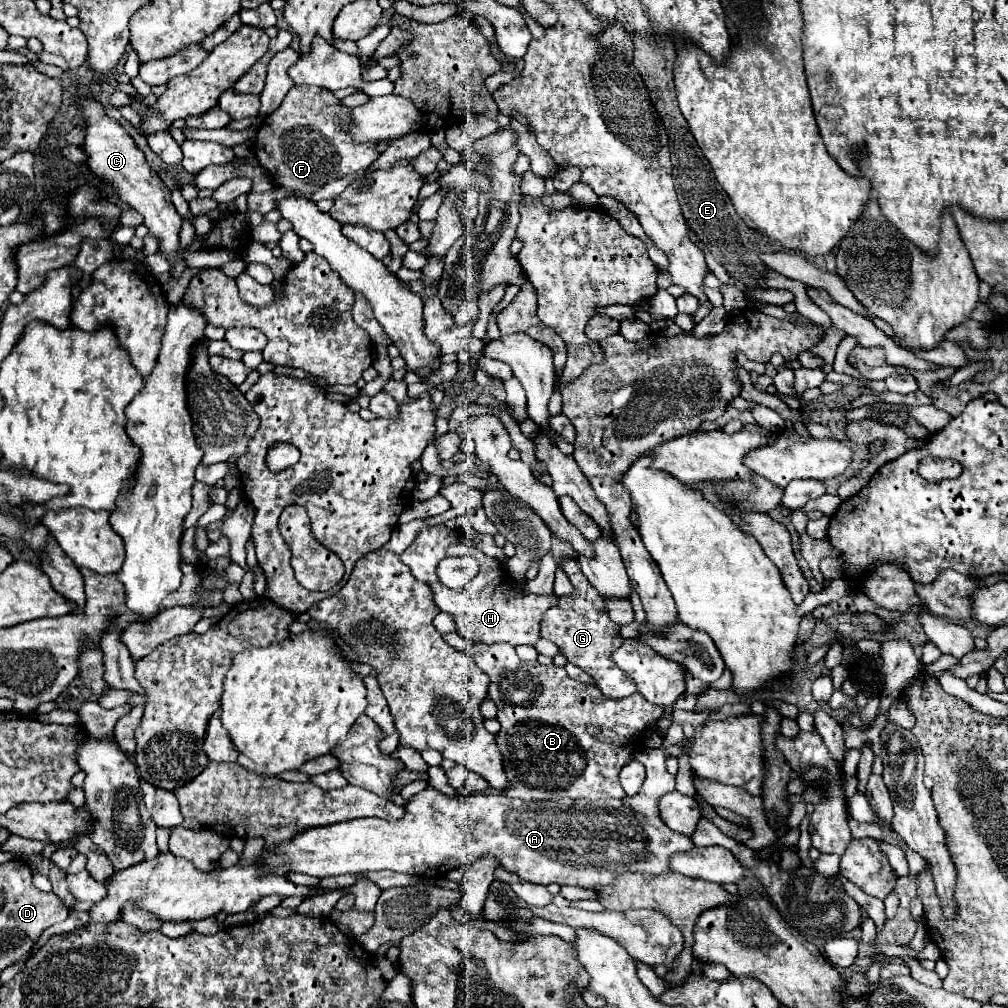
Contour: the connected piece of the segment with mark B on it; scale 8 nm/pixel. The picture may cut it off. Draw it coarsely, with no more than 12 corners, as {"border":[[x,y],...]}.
{"border":[[471,644],[519,800],[625,798],[663,708]]}

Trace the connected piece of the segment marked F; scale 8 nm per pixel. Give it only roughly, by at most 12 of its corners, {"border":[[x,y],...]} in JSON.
{"border":[[293,86],[259,126],[259,164],[301,196],[367,170],[351,108]]}

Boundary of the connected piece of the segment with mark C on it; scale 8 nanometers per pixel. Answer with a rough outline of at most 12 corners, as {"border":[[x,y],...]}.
{"border":[[81,100],[89,168],[137,210],[171,276],[181,216],[133,138],[95,100]]}

